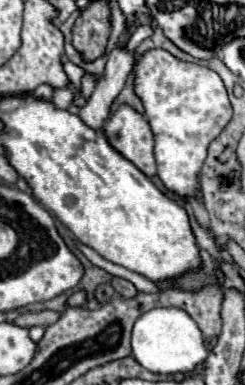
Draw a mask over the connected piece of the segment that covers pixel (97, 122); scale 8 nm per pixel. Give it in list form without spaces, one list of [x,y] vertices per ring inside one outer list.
[[[120,44],[110,52],[102,80],[96,84],[90,100],[80,110],[80,118],[88,126],[94,126],[96,130],[102,128],[104,118],[108,118],[112,100],[118,96],[118,92],[122,90],[122,86],[126,82],[126,76],[134,68],[134,60],[136,60],[136,54],[128,52],[126,44]]]

